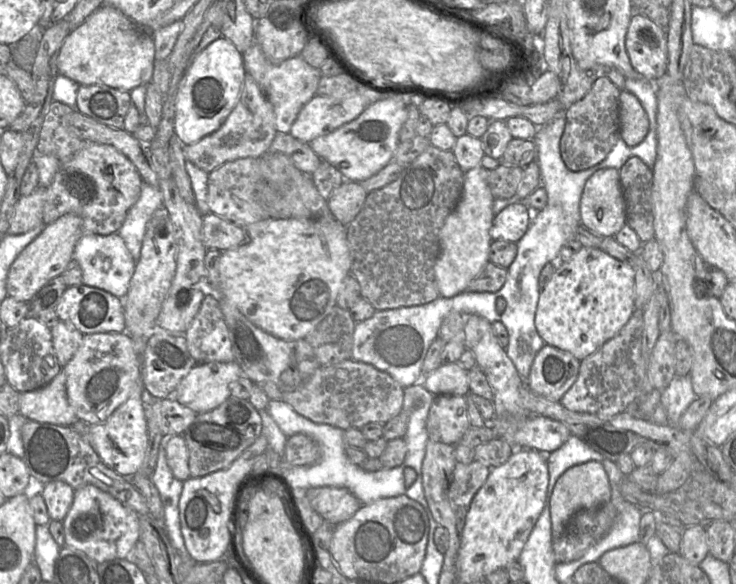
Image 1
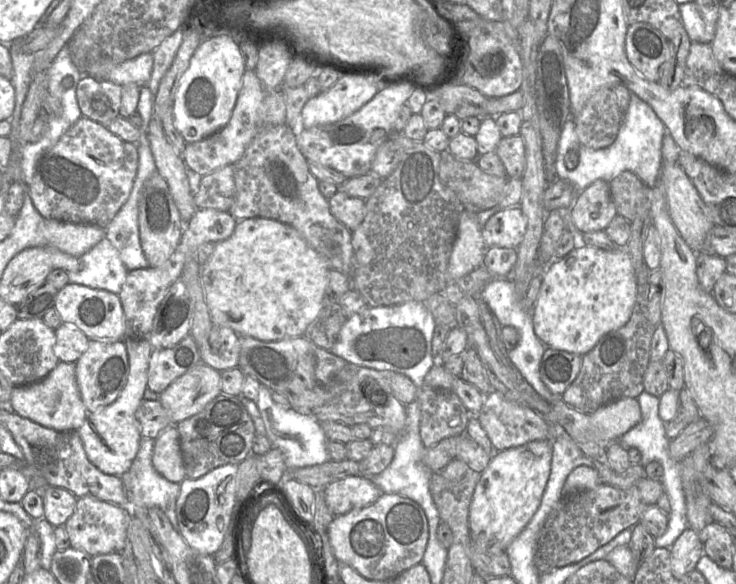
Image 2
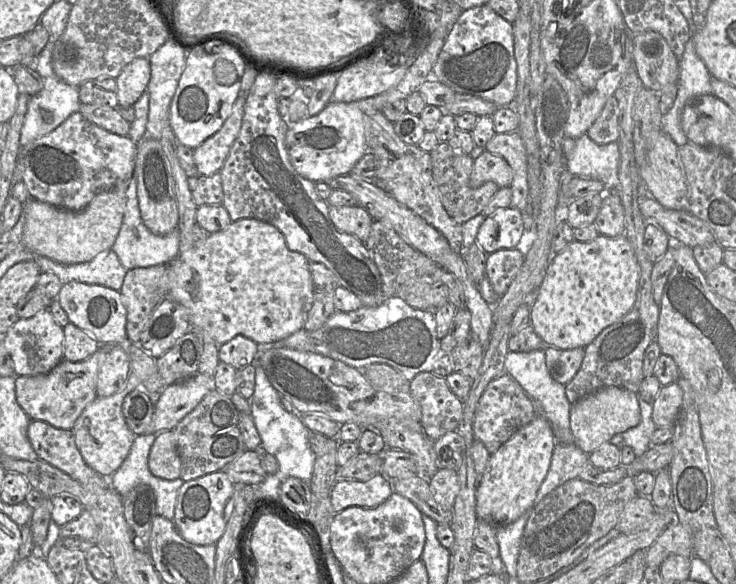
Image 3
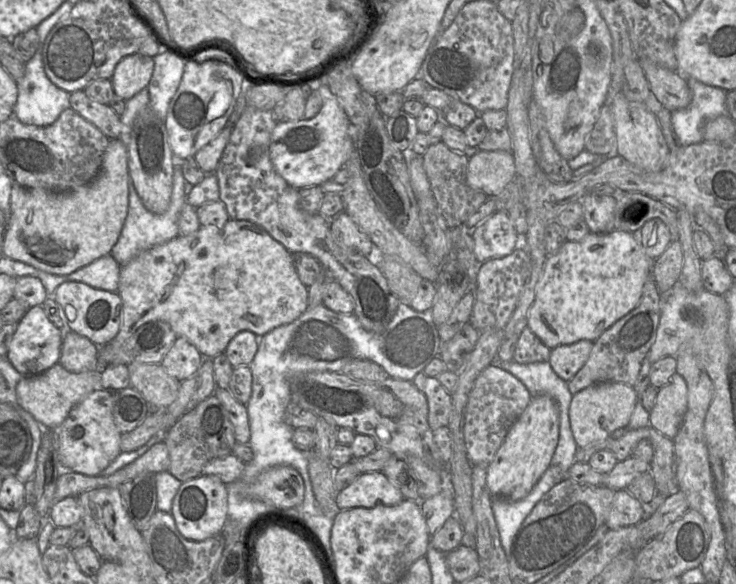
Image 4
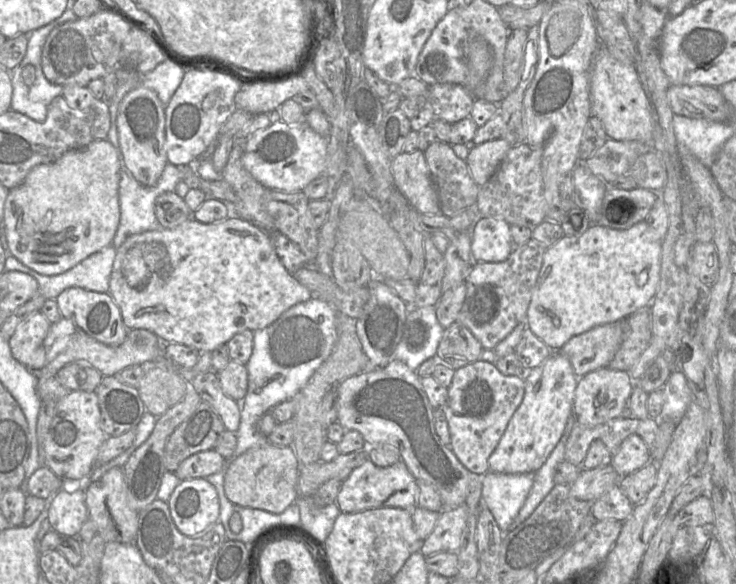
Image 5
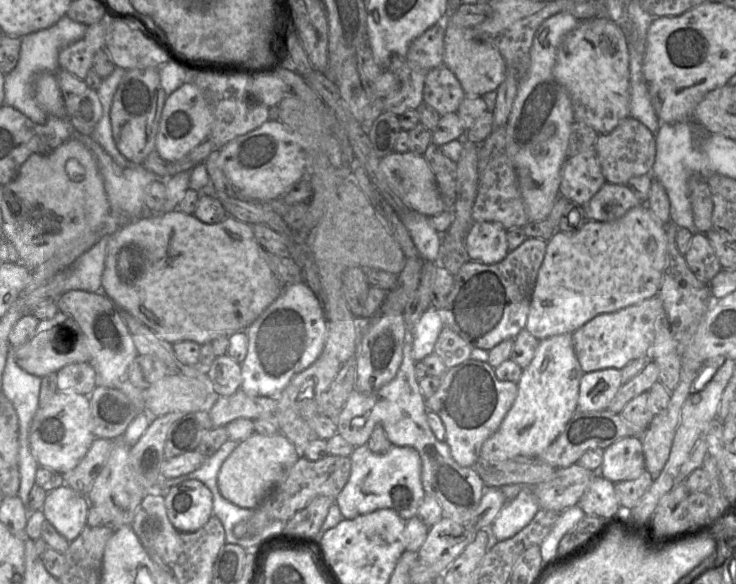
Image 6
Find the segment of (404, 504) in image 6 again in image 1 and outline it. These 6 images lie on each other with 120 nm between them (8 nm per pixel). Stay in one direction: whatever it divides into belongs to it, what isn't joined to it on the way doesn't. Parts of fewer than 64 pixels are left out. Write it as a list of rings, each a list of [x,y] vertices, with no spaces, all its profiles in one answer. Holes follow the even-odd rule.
[[[312,487],[306,490],[306,497],[313,508],[325,521],[340,524],[352,517],[362,503],[343,487]]]

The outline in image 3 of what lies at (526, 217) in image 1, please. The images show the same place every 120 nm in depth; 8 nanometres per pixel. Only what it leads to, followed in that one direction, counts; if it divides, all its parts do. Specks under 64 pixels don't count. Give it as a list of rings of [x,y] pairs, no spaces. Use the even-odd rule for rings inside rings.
[[[514,207],[503,208],[485,218],[478,230],[476,243],[486,254],[491,254],[519,248],[523,233],[523,213]]]

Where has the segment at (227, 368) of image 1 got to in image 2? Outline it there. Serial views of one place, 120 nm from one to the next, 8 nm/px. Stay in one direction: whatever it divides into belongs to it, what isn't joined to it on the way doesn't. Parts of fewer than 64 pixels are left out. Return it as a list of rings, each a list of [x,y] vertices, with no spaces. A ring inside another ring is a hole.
[[[200,362],[173,381],[159,401],[176,425],[202,411],[221,392],[220,371]]]

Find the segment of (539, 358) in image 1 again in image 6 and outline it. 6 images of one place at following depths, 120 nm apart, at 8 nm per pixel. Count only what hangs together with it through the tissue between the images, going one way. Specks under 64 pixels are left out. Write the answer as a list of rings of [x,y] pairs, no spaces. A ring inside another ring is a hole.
[[[658,295],[612,313],[599,314],[572,333],[573,347],[584,373],[615,368],[621,370],[631,361],[650,355],[654,323],[661,312]]]

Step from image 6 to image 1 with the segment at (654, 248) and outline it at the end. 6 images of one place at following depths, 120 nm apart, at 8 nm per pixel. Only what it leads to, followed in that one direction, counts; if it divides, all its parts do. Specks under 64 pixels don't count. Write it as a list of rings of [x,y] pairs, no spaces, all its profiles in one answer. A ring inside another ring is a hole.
[[[582,247],[568,262],[562,262],[558,268],[555,269],[550,281],[545,288],[540,292],[538,305],[535,314],[535,328],[539,336],[543,339],[546,345],[555,347],[562,351],[571,353],[575,358],[582,361],[591,354],[595,353],[608,340],[613,338],[629,321],[633,311],[635,310],[635,271],[626,263],[610,256],[600,248]]]

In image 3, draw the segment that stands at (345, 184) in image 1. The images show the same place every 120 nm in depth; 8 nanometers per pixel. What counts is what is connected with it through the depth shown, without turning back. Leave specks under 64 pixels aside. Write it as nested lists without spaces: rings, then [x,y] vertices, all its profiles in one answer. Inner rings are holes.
[[[330,206],[330,218],[335,227],[365,243],[370,234],[373,219],[361,206]]]

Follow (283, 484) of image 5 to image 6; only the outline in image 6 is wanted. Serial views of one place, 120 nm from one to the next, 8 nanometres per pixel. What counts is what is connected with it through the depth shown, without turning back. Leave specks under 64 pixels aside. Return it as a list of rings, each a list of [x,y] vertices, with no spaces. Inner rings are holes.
[[[255,432],[239,442],[222,464],[217,480],[219,491],[225,499],[241,508],[255,509],[285,479],[298,459],[295,446],[284,434],[267,436]]]

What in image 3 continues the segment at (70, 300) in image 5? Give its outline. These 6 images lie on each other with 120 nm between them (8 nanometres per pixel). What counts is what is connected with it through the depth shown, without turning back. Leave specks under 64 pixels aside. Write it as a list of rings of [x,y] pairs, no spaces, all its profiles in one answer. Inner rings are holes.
[[[77,281],[63,284],[57,300],[69,322],[90,334],[100,345],[126,344],[127,313],[119,291]]]

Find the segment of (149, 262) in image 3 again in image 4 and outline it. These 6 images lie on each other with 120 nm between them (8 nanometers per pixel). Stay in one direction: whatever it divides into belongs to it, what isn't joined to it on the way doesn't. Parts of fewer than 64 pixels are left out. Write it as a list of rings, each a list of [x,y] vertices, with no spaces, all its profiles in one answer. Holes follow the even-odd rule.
[[[181,160],[175,162],[173,169],[173,187],[171,194],[171,201],[168,210],[160,215],[154,214],[146,209],[142,203],[138,193],[135,190],[134,183],[129,176],[128,190],[129,190],[129,204],[128,213],[122,228],[118,241],[111,250],[112,257],[116,262],[123,266],[131,261],[133,258],[141,254],[142,252],[166,243],[177,236],[179,236],[178,218],[181,208],[186,203],[187,195],[184,191],[184,184],[186,180],[183,176],[181,168]]]

